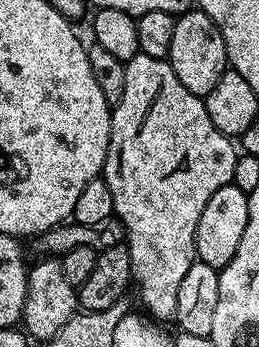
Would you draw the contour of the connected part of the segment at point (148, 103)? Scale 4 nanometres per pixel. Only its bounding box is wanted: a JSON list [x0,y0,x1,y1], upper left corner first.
[101,52,239,322]

